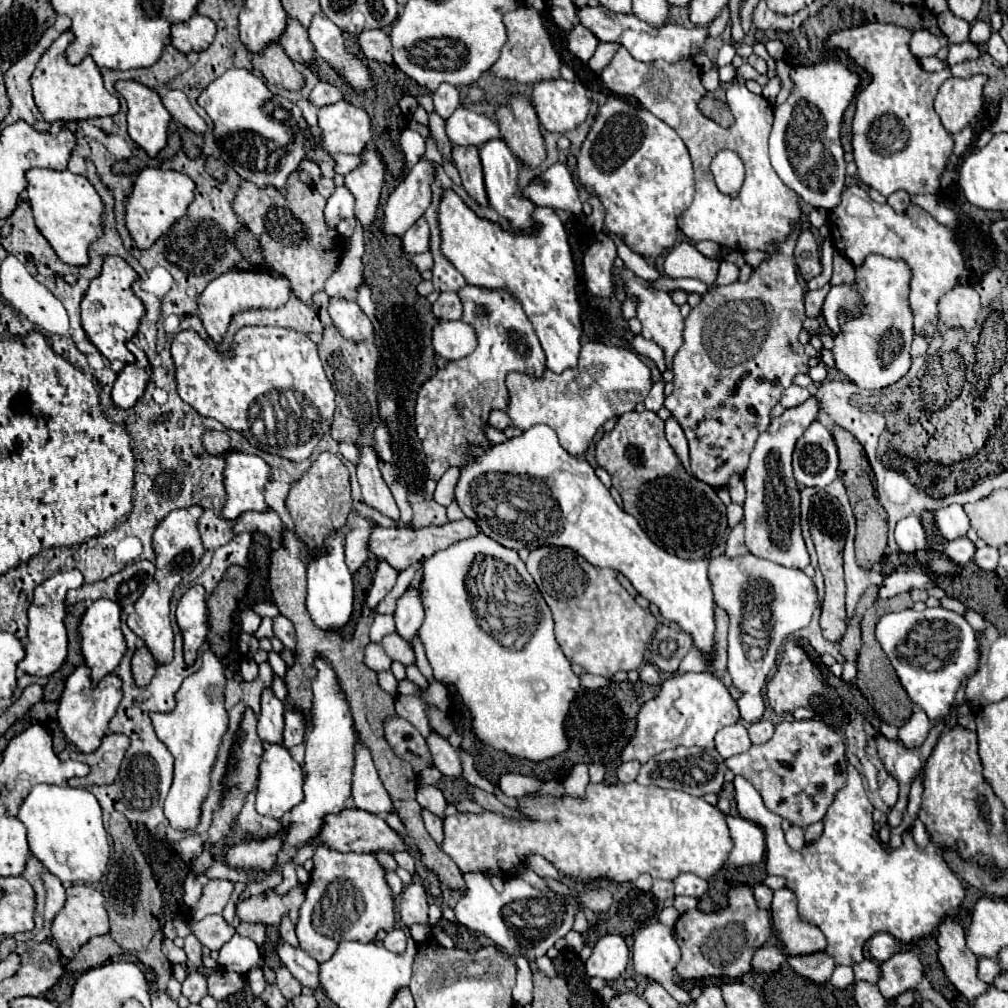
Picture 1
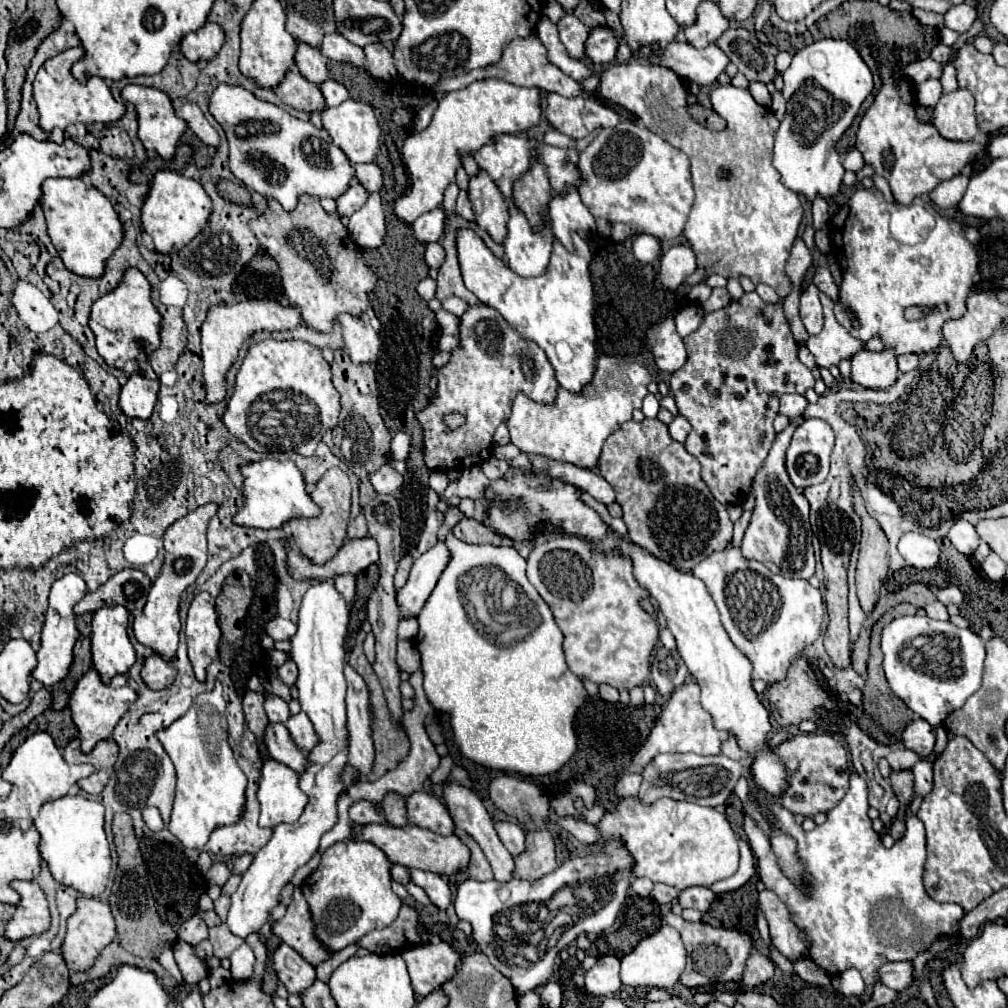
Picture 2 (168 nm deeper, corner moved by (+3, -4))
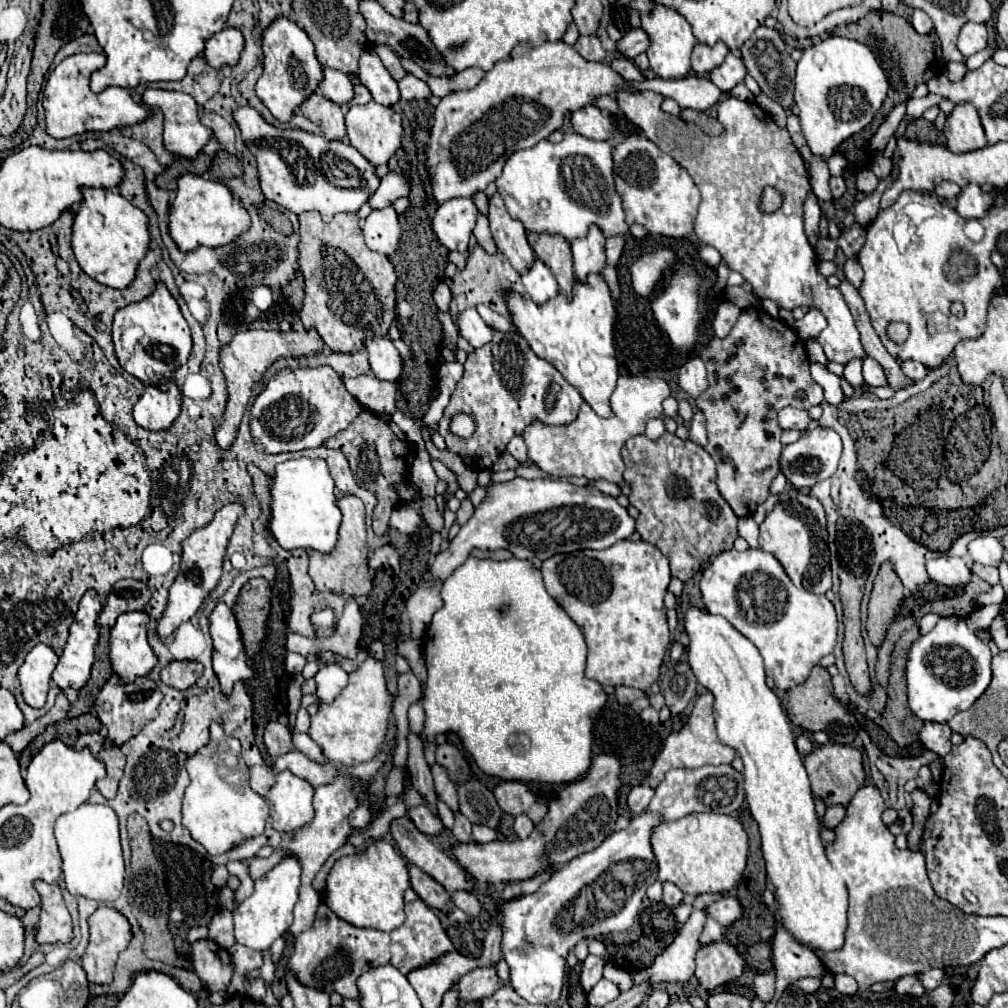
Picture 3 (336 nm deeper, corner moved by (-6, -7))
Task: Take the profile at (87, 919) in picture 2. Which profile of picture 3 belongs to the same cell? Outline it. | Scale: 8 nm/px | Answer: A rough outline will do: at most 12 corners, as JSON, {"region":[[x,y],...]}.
{"region":[[113,908],[89,918],[81,966],[93,984],[111,984],[131,926]]}

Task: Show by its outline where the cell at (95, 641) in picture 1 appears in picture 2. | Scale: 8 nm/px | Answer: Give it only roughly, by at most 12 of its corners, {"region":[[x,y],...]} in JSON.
{"region":[[102,607],[92,617],[92,667],[102,683],[128,673],[136,651],[128,611]]}

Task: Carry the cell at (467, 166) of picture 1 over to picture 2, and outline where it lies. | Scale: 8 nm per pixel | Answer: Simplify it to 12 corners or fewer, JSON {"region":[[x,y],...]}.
{"region":[[478,169],[468,199],[476,223],[504,241],[508,203],[496,183]]}

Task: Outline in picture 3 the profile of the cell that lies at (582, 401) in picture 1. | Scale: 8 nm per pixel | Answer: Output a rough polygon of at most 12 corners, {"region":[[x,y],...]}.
{"region":[[619,376],[613,418],[583,404],[569,426],[533,422],[529,462],[621,484],[625,440],[663,416],[665,380]]}

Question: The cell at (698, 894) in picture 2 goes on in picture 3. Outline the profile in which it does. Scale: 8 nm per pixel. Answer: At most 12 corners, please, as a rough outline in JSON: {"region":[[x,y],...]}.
{"region":[[723,896],[707,910],[723,928],[737,922],[743,908],[735,896]]}

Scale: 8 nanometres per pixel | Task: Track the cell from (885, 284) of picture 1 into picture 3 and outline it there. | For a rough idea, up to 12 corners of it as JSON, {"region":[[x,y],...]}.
{"region":[[873,358],[863,360],[869,386],[887,386],[883,368]]}

